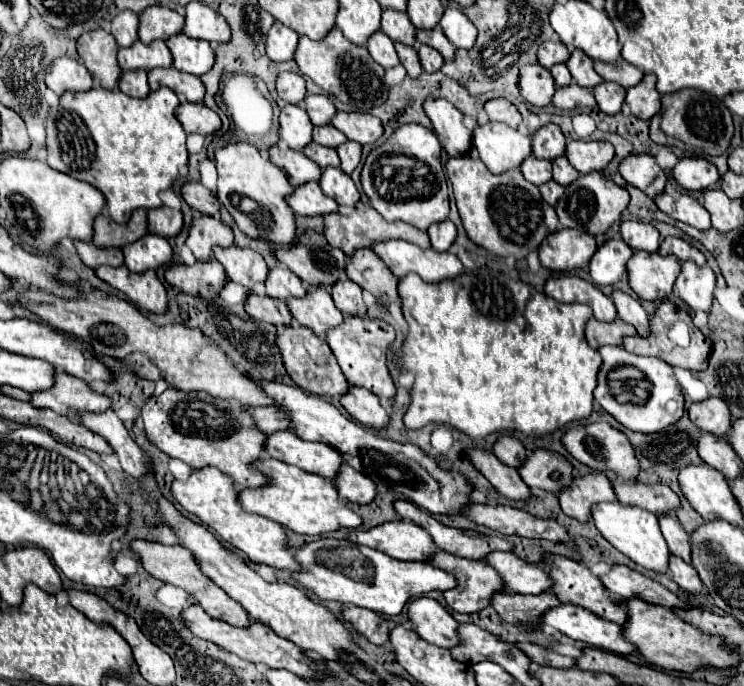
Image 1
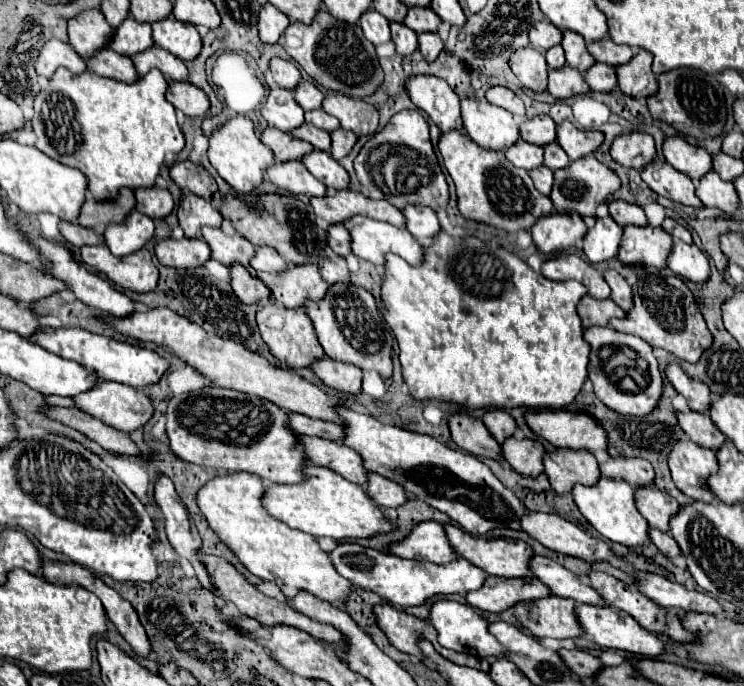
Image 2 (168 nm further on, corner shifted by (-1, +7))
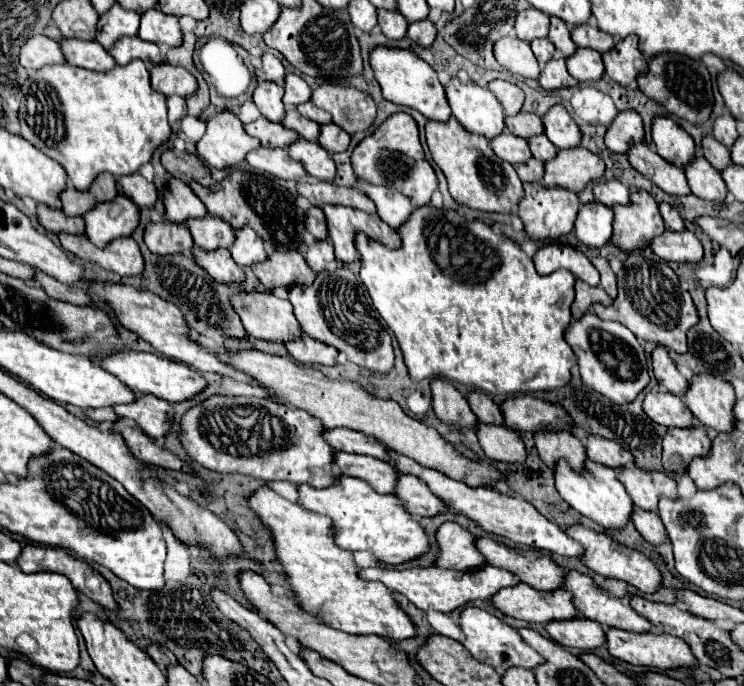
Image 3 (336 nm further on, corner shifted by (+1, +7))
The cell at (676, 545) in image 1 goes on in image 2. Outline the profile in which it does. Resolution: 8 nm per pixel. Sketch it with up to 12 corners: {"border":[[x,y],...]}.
{"border":[[655,486],[637,488],[637,510],[649,526],[669,530],[677,500]]}

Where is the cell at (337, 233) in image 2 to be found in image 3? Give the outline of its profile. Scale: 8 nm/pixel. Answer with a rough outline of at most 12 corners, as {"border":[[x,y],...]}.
{"border":[[311,208],[305,220],[317,240],[327,240],[327,220],[321,208]]}

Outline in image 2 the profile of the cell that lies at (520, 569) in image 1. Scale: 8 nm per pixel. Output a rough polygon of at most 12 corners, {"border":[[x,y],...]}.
{"border":[[533,556],[531,572],[555,596],[605,606],[595,588],[555,560]]}

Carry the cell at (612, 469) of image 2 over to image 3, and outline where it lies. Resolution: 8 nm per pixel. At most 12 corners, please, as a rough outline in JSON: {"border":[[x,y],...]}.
{"border":[[589,436],[587,458],[603,466],[635,464],[631,452],[613,440]]}

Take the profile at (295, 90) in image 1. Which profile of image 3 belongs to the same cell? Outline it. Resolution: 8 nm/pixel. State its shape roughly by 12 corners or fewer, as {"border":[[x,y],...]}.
{"border":[[265,54],[259,78],[283,84],[285,68],[273,54]]}

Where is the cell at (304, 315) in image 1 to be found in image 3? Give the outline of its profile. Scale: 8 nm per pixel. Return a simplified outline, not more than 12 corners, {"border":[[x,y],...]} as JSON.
{"border":[[295,250],[273,252],[253,274],[267,292],[313,284]]}

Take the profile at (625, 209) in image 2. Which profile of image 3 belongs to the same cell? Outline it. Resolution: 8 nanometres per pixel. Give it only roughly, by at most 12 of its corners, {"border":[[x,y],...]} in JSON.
{"border":[[621,182],[593,186],[595,200],[613,208],[629,204],[629,190]]}

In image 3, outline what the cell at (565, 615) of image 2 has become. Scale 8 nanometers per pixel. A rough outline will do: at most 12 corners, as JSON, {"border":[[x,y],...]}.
{"border":[[585,616],[551,620],[545,632],[565,648],[603,646],[603,626]]}

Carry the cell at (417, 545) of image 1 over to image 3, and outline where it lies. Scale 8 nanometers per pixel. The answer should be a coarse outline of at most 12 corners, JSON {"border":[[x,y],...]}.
{"border":[[455,522],[435,532],[435,566],[475,570],[485,564],[475,536]]}

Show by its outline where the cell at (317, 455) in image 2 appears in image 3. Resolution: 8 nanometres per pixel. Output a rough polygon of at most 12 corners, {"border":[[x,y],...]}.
{"border":[[335,452],[341,474],[393,494],[397,474],[385,460]]}

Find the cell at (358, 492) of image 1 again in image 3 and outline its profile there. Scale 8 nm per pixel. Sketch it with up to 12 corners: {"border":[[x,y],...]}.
{"border":[[399,476],[395,498],[415,520],[445,504],[415,476]]}

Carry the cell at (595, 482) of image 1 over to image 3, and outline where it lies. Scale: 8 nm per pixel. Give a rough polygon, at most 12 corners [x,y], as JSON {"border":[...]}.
{"border":[[567,430],[535,432],[539,458],[585,468],[585,446]]}

